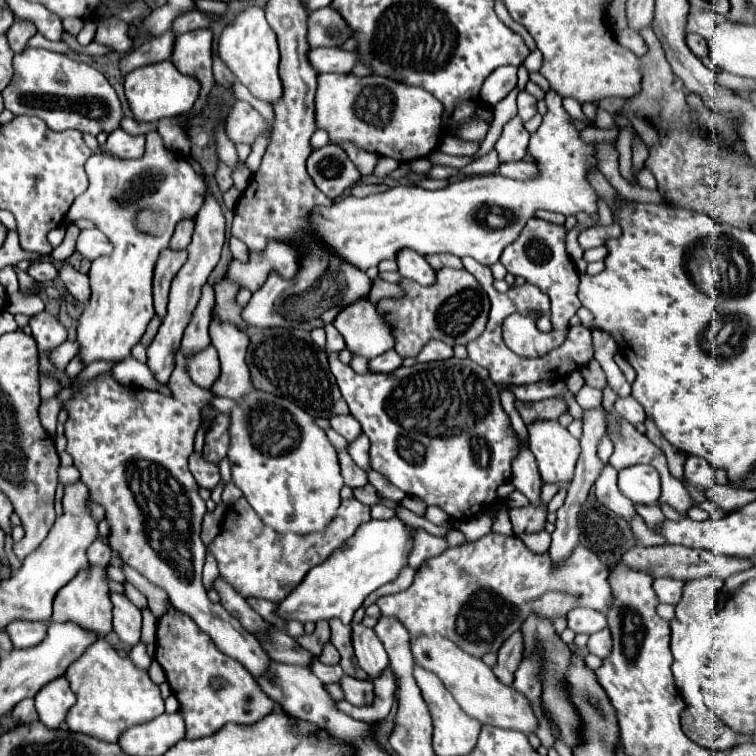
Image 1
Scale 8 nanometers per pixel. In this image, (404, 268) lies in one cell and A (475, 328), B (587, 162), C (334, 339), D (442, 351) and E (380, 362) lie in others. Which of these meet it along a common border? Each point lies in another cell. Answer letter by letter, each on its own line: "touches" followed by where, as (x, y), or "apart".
A: touches (422, 284)
B: touches (409, 248)
C: apart
D: apart
E: apart

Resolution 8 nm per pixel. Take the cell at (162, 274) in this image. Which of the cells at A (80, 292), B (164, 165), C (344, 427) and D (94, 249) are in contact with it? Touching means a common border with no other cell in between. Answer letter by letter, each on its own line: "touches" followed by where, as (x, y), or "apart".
A: apart
B: touches (153, 277)
C: apart
D: apart

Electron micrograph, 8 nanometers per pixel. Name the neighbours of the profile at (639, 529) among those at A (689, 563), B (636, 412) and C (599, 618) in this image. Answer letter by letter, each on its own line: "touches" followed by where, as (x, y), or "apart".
A: touches (650, 546)
B: apart
C: apart

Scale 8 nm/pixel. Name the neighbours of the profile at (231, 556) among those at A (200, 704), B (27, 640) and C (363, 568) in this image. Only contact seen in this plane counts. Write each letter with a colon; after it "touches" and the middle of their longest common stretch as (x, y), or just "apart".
A: apart
B: apart
C: touches (324, 560)

